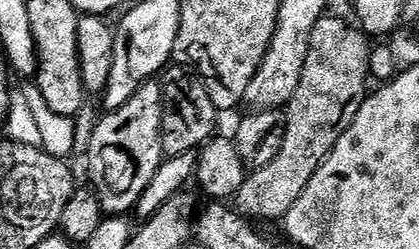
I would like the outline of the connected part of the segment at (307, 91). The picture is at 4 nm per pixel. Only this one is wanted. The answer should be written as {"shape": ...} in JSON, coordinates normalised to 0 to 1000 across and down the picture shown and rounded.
{"shape":[[[776,64],[749,96],[749,129],[740,145],[740,193],[730,209],[730,257],[721,273],[721,321],[711,321],[711,357],[702,365],[702,386],[687,410],[675,446],[678,466],[678,558],[673,594],[663,594],[663,627],[635,659],[635,675],[616,675],[599,687],[589,723],[578,739],[578,755],[566,771],[558,799],[561,839],[570,843],[585,876],[613,884],[632,876],[635,888],[675,884],[702,835],[711,787],[730,771],[730,739],[749,723],[749,691],[768,675],[768,659],[788,627],[797,578],[835,514],[845,466],[854,466],[854,434],[864,434],[871,394],[883,373],[883,301],[878,293],[881,189],[840,185],[840,137],[831,124],[831,104],[811,72]]]}

